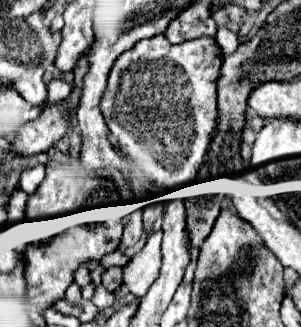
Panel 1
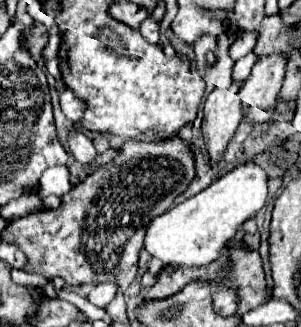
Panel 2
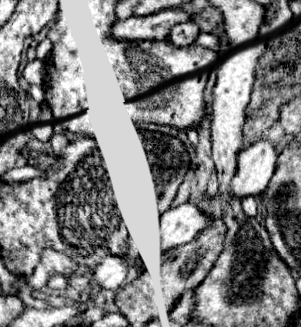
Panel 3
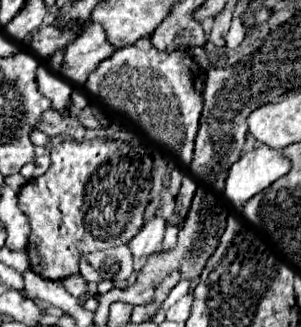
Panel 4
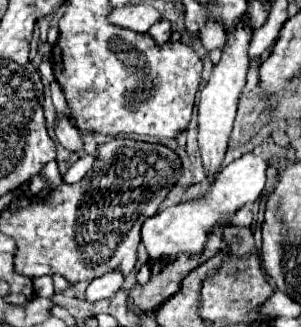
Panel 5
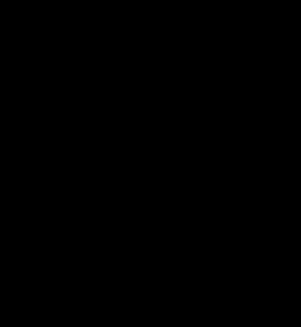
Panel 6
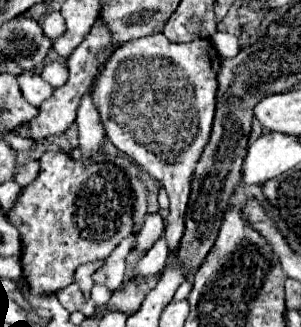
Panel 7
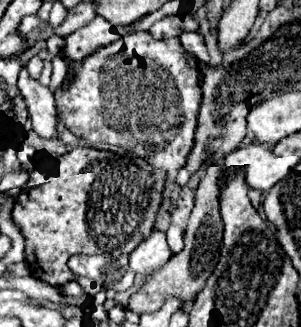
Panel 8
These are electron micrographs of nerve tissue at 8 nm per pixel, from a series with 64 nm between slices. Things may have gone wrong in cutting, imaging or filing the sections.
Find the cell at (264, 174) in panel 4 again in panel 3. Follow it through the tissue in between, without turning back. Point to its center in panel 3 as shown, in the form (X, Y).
(255, 168)

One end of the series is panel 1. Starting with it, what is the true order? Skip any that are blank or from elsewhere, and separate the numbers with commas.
1, 7, 4, 8, 3, 5, 2

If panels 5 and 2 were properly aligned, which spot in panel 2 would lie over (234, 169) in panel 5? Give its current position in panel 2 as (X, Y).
(241, 173)

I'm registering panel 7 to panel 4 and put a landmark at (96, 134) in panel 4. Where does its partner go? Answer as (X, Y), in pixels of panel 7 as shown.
(83, 147)

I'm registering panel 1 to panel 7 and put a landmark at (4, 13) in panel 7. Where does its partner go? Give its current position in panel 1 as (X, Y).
(6, 18)

